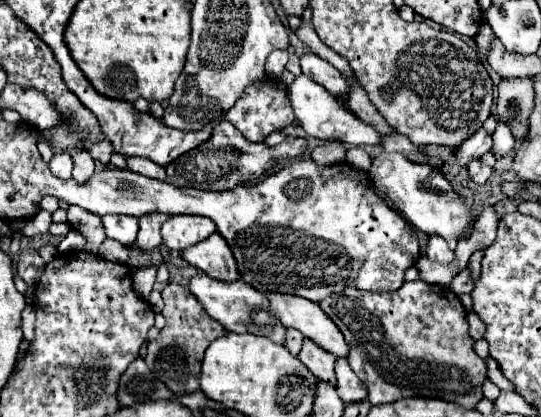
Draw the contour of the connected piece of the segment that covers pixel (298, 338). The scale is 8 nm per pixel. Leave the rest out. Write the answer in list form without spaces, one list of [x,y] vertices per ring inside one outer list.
[[[288,330],[288,334],[286,334],[286,348],[288,348],[294,356],[298,356],[298,352],[300,352],[300,348],[302,348],[302,340],[304,340],[304,336],[302,336],[298,330]]]

